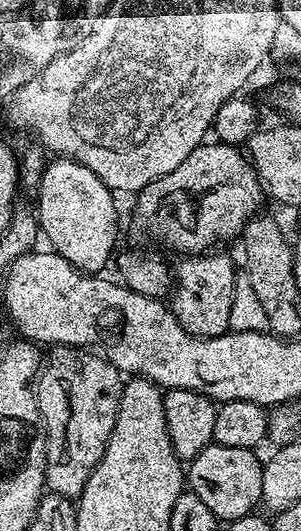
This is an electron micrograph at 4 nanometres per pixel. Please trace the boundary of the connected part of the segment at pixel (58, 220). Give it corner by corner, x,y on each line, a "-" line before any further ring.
55,158
46,165
37,201
39,226
54,252
80,272
99,274
106,264
108,267
112,263
115,239
119,236
119,216
115,213
114,198
112,189
101,182
93,170
76,160

